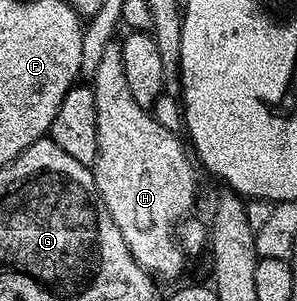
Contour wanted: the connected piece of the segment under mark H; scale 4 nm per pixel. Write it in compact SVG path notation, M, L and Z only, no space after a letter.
M120 43L106 46L98 69L91 77L91 87L95 94L99 134L97 160L91 165L95 186L135 262L158 281L173 280L187 263L175 233L192 213L189 211L197 196L194 161L191 158L189 161L180 138L131 98L127 74L123 74Z

